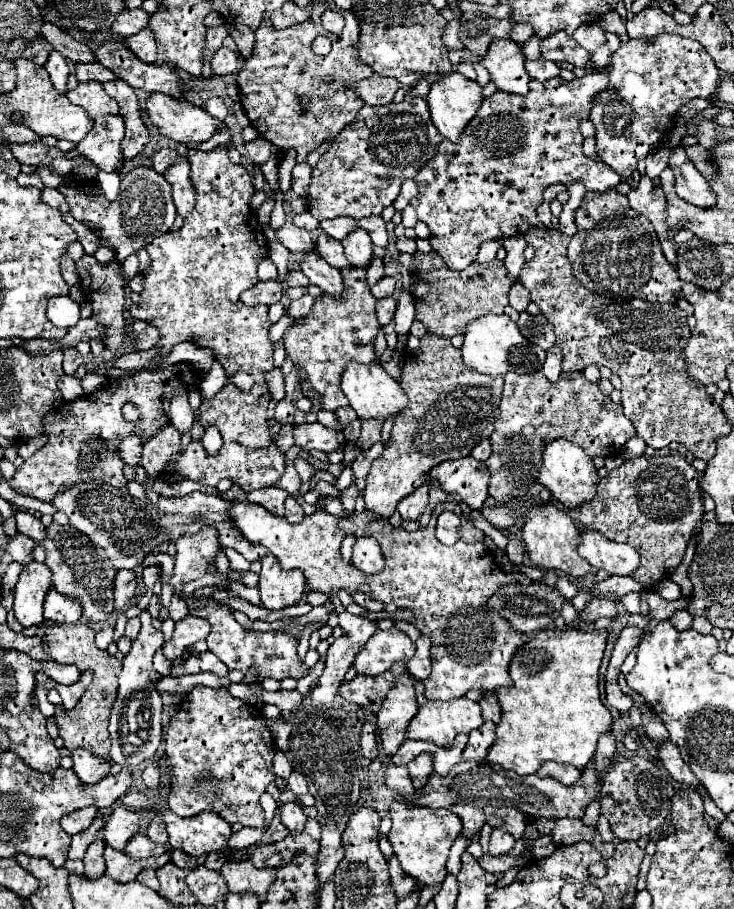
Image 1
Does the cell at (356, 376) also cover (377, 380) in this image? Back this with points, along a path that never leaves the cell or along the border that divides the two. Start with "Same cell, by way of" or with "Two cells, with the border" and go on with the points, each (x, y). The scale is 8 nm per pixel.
Same cell, by way of (354, 381)

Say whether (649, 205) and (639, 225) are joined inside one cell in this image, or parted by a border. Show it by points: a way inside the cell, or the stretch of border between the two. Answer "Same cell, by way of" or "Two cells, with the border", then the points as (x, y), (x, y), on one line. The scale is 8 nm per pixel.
Two cells, with the border (616, 187), (621, 194), (628, 198), (633, 210), (646, 216), (651, 221), (659, 237), (663, 254), (667, 257), (669, 264), (672, 264), (677, 269)

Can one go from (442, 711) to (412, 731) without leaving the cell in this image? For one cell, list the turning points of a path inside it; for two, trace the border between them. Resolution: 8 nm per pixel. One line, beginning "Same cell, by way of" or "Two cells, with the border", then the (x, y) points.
Same cell, by way of (445, 720)

